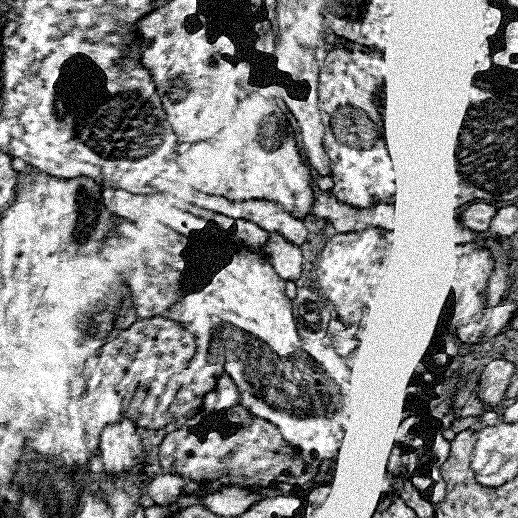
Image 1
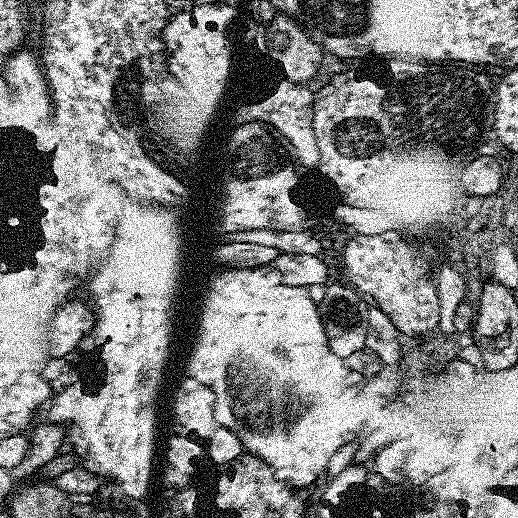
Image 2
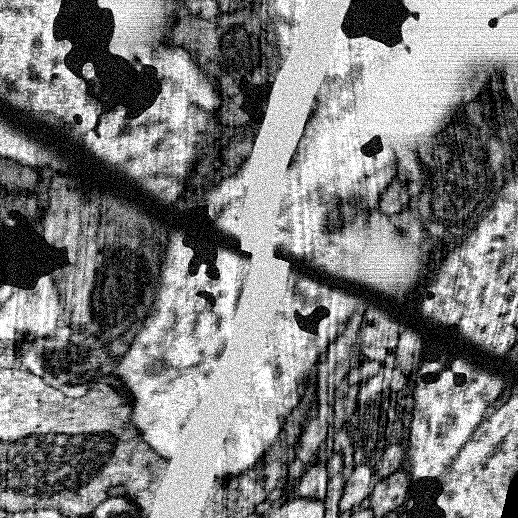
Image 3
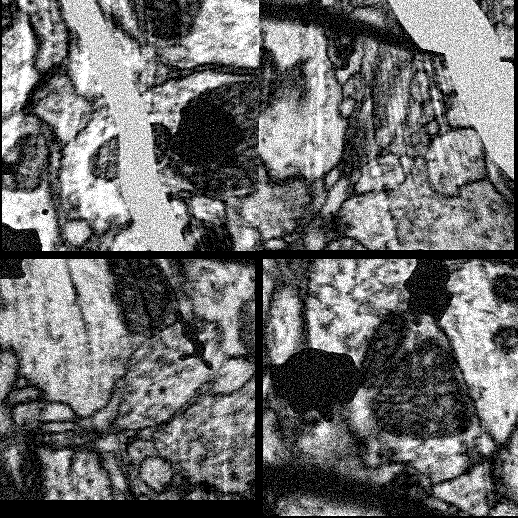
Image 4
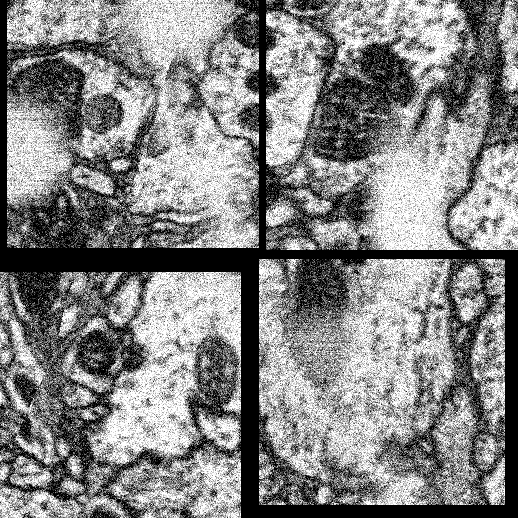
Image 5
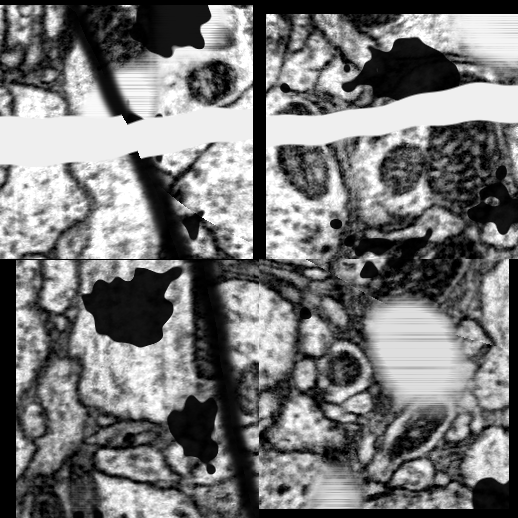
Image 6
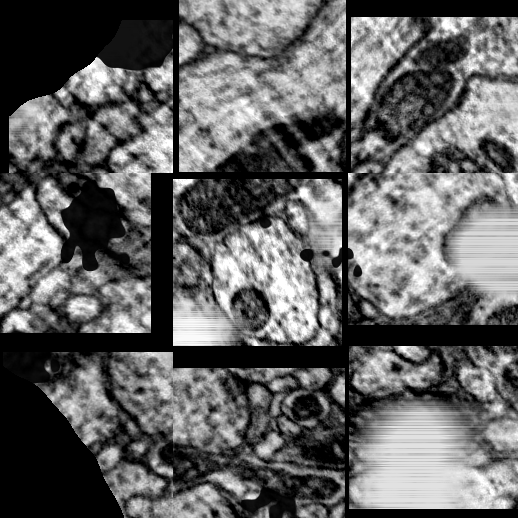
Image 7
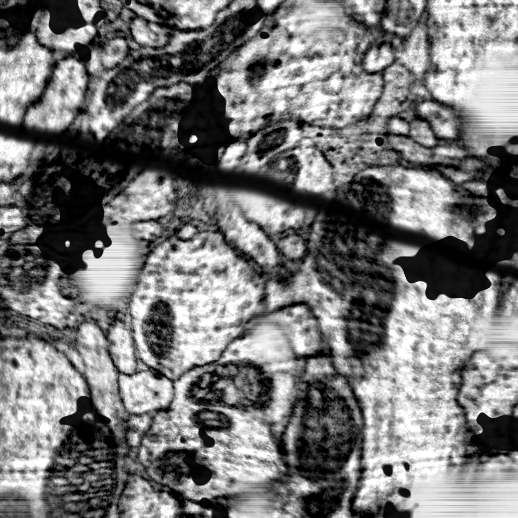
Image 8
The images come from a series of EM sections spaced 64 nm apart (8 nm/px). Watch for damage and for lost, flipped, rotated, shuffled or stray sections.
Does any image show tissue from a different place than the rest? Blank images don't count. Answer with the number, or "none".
3

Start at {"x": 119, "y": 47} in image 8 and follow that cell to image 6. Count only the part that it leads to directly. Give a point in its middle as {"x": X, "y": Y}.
{"x": 459, "y": 432}

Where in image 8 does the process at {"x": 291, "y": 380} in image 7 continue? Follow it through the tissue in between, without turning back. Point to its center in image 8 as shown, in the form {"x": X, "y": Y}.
{"x": 231, "y": 155}

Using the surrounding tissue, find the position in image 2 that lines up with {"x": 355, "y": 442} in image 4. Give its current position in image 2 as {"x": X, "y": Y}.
{"x": 132, "y": 162}

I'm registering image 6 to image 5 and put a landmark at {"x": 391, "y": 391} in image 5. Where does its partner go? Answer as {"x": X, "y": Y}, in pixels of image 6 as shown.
{"x": 132, "y": 381}

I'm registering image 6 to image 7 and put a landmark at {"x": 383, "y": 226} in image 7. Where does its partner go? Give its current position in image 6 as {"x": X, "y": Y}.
{"x": 232, "y": 208}

